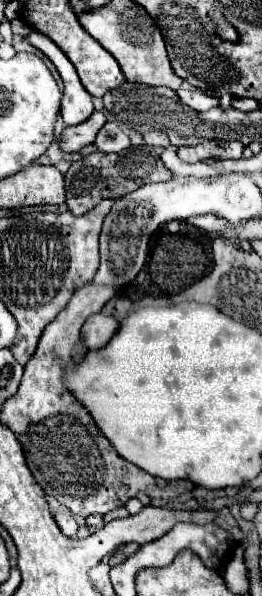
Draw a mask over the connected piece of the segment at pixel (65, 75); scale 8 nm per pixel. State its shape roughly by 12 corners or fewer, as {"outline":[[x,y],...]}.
{"outline":[[48,36],[28,40],[50,58],[62,76],[62,112],[68,126],[94,112],[72,62]]}

